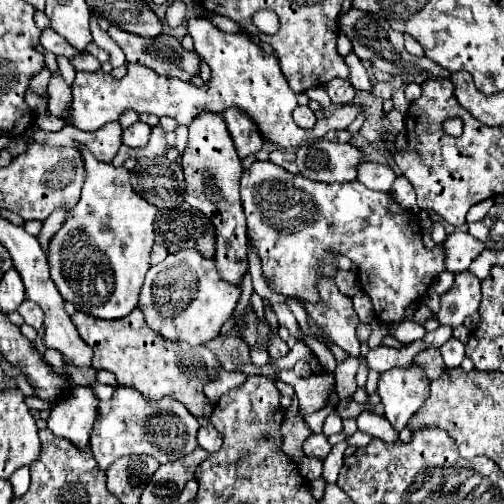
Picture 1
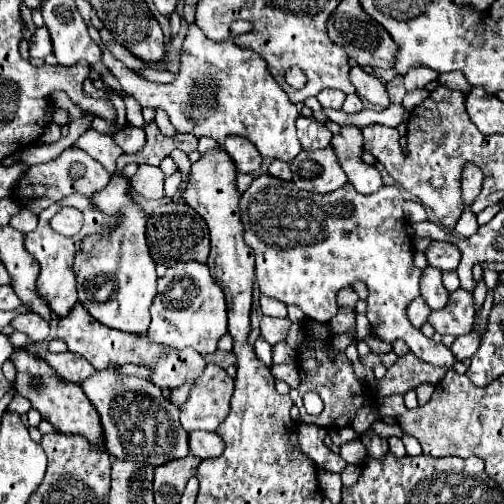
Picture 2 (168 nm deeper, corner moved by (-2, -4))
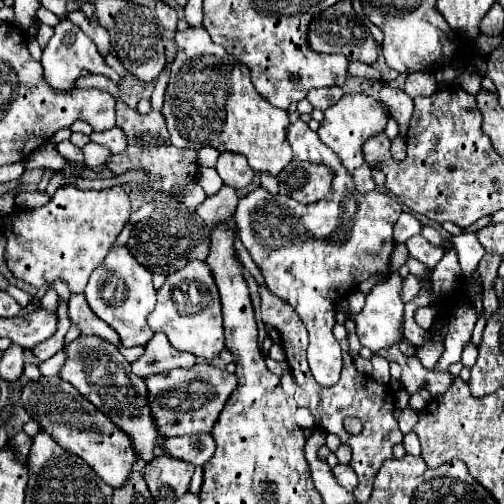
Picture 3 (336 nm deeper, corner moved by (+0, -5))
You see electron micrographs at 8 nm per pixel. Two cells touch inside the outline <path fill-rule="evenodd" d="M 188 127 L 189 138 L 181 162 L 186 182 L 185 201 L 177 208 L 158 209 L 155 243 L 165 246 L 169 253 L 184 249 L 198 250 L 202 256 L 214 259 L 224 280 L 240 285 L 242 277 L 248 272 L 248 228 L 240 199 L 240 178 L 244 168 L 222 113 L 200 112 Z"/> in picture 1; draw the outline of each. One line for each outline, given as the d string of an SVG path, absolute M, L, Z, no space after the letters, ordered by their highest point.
M200 112L188 127L189 138L181 162L186 182L184 200L213 221L217 270L224 280L240 285L242 277L248 272L248 228L240 199L240 178L244 168L222 113Z
M186 201L177 208L159 208L155 225L155 243L165 246L169 253L193 249L206 258L214 259L215 225L210 217Z

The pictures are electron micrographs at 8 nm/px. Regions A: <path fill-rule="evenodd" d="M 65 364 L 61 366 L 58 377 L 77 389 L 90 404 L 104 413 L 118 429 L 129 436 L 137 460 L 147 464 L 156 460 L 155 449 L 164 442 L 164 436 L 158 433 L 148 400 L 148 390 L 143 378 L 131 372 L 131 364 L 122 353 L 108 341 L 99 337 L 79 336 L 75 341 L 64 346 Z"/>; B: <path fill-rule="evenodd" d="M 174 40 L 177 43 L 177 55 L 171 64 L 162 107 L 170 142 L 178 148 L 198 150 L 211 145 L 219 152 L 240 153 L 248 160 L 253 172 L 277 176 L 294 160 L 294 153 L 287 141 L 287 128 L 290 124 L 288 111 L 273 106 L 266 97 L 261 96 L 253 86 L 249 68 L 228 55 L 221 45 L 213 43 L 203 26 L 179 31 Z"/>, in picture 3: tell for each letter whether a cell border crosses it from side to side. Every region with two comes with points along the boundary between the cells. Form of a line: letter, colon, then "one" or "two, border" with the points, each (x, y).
A: one
B: one

